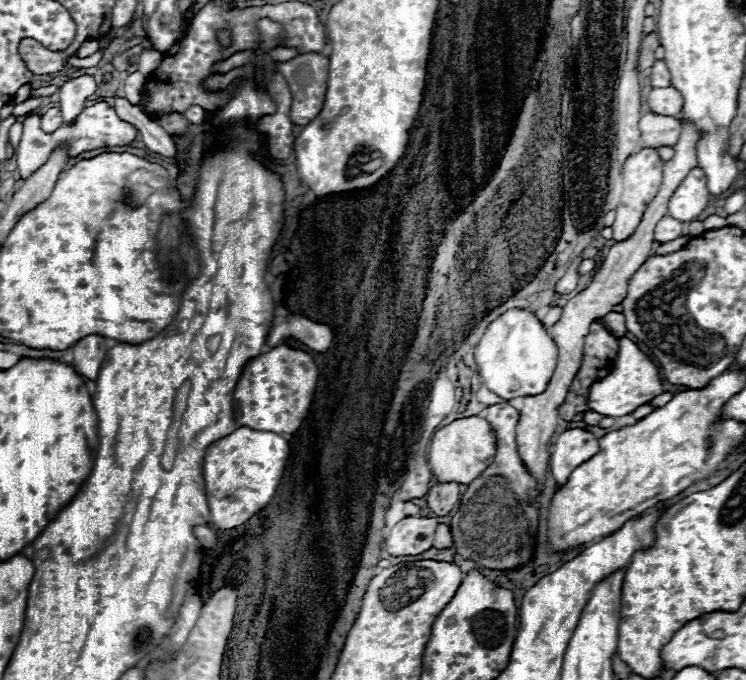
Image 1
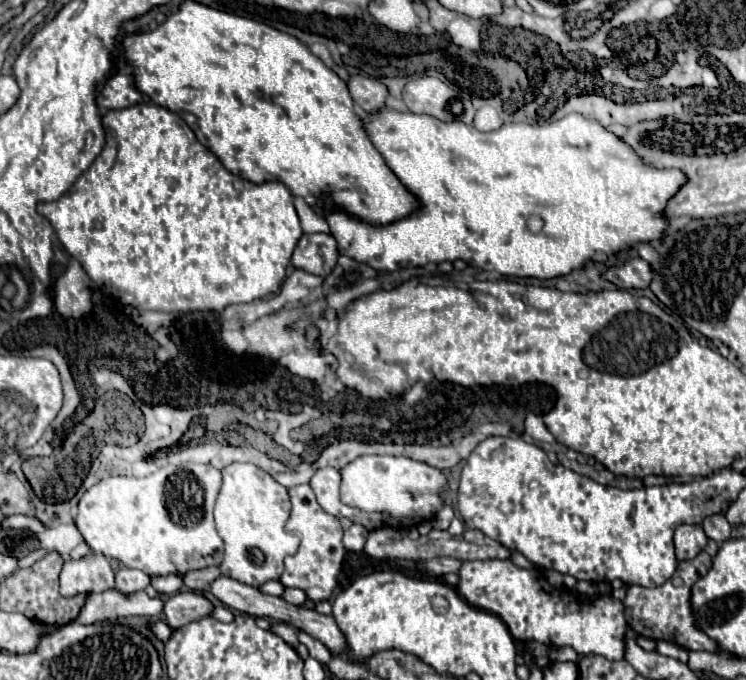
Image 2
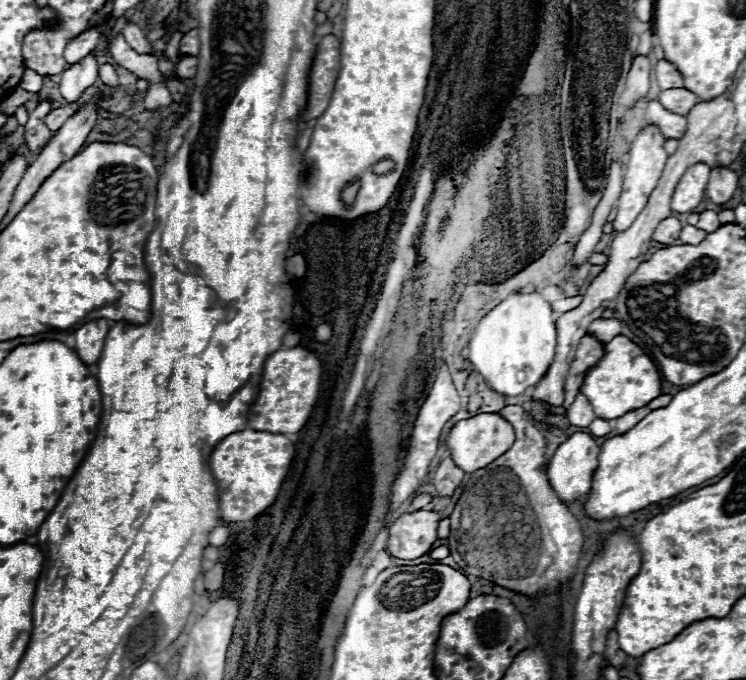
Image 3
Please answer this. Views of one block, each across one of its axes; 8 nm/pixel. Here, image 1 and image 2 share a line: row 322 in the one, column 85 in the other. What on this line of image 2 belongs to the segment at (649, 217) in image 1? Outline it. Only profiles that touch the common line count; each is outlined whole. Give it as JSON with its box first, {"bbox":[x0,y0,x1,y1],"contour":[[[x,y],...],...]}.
{"bbox":[60,554,114,596],"contour":[[[88,554],[80,560],[64,562],[60,572],[60,594],[76,596],[80,592],[104,592],[114,588],[114,572],[106,556]]]}

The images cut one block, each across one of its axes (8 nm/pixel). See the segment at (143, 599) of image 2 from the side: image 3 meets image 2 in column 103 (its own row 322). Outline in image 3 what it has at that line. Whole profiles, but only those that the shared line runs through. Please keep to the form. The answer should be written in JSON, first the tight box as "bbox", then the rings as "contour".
{"bbox":[588,318,622,344],"contour":[[[598,318],[598,320],[594,320],[594,322],[590,324],[588,334],[606,344],[606,342],[610,342],[614,336],[620,336],[620,334],[622,334],[622,322],[616,320],[616,318]]]}

